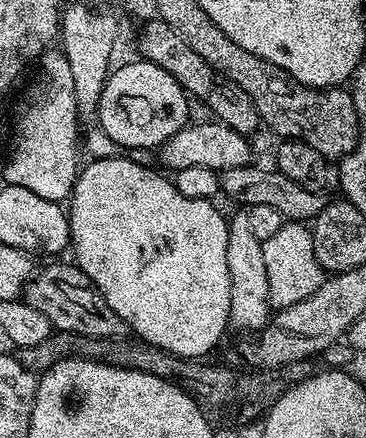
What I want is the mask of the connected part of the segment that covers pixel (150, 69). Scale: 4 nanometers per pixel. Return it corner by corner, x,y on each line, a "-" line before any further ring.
135,60
125,66
117,65
104,81
100,109
98,111
99,129
108,138
109,143
117,142
120,146
129,146
132,150
148,150
158,148
174,132
189,125
189,95
158,64

